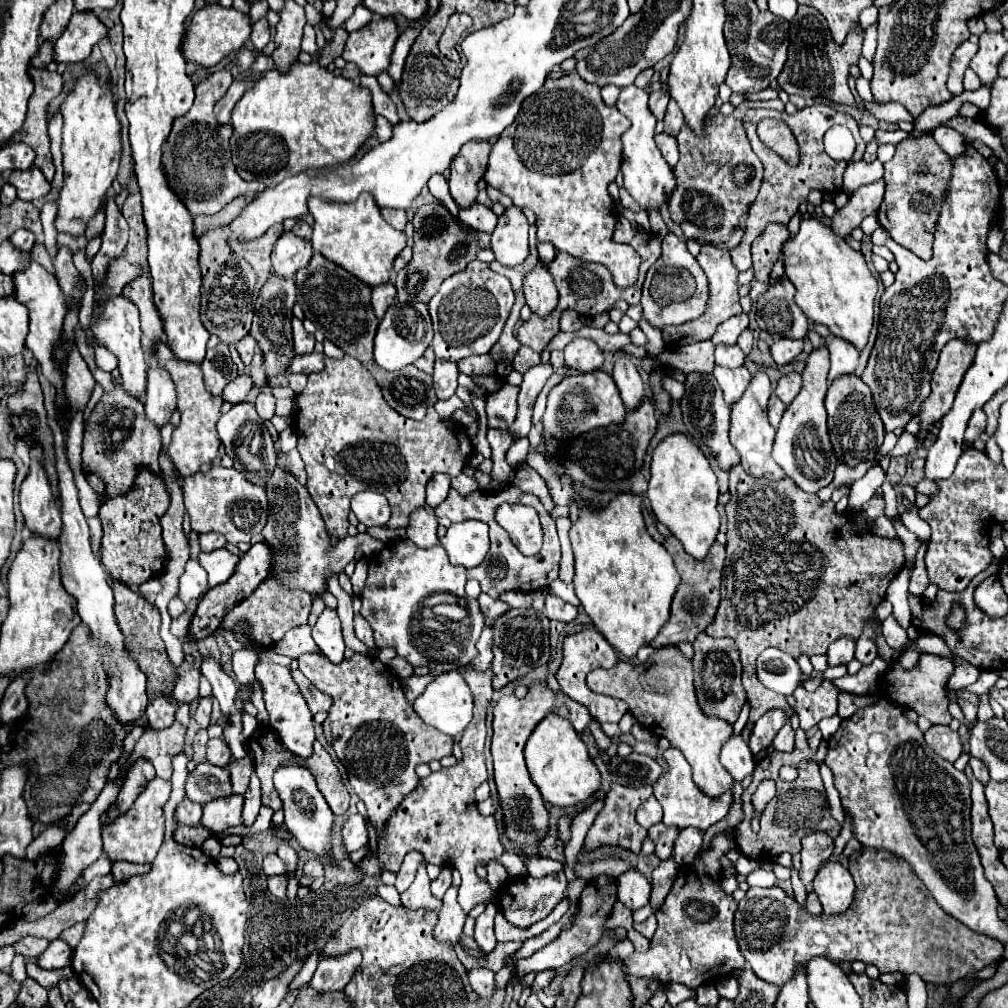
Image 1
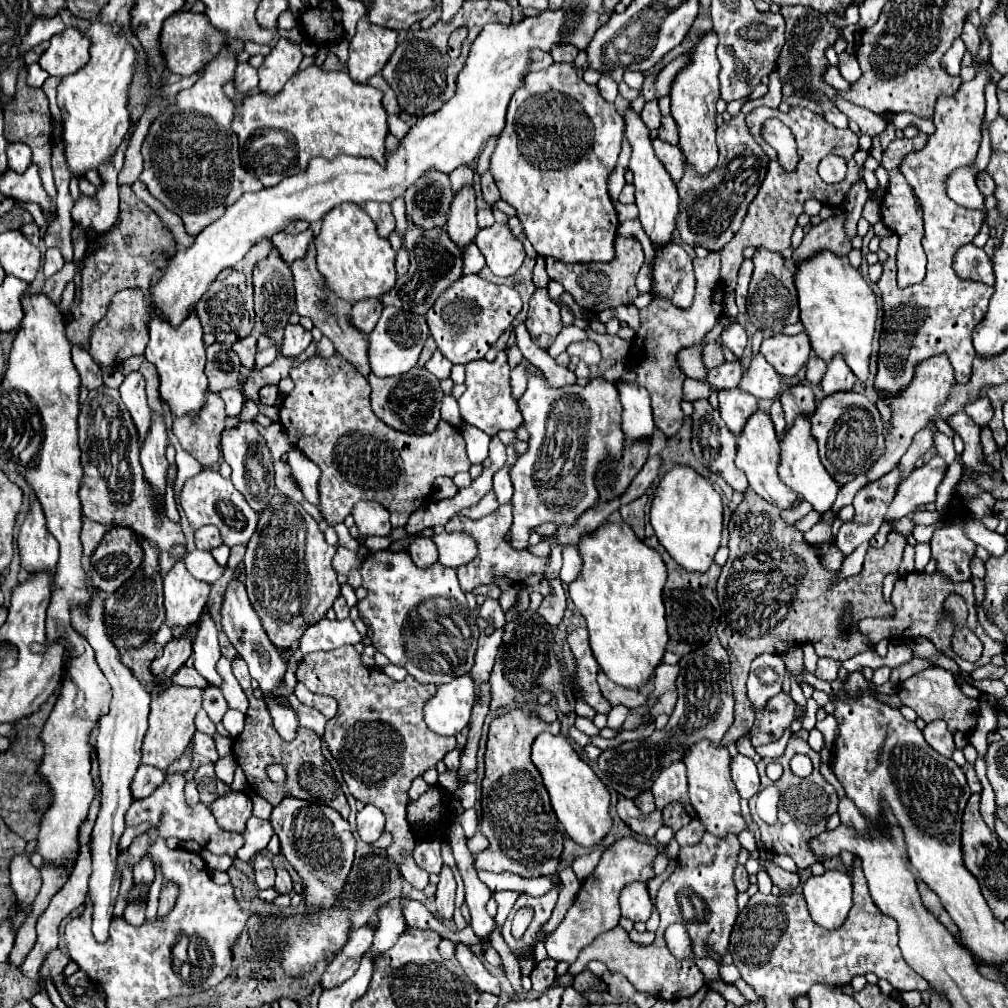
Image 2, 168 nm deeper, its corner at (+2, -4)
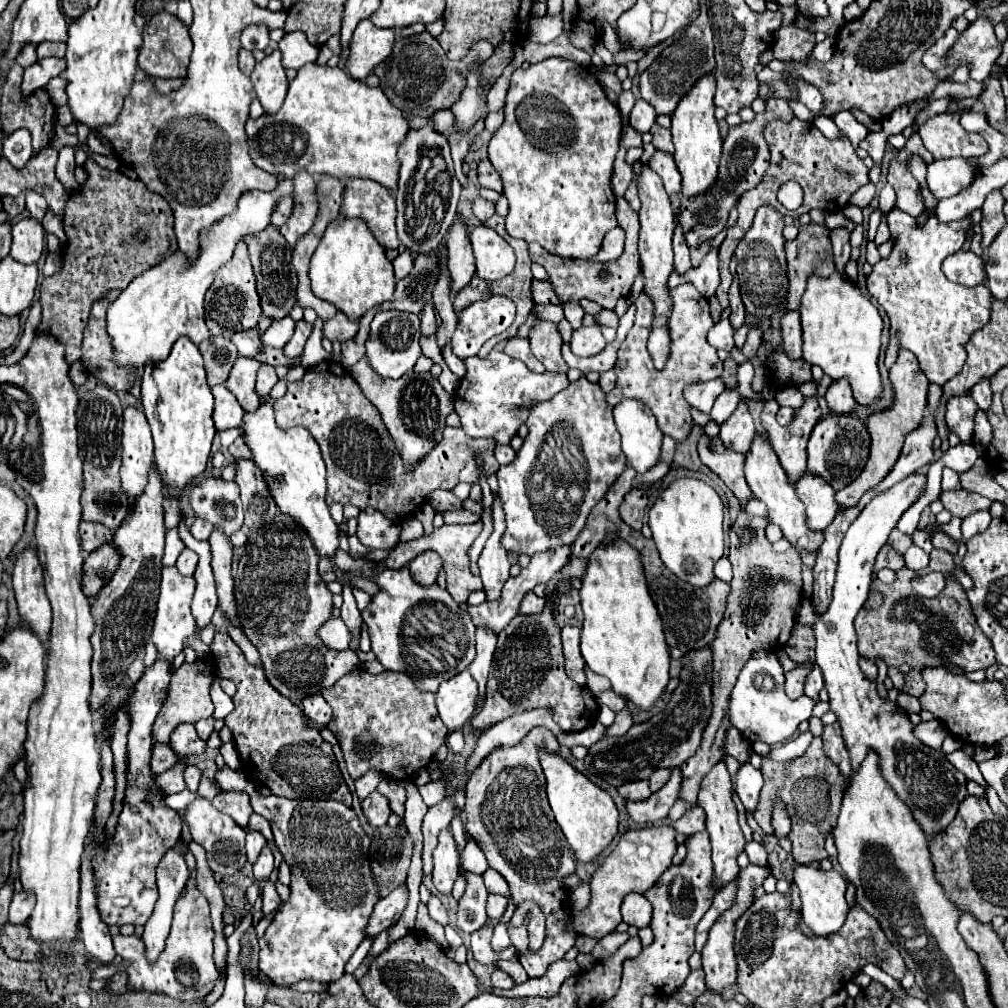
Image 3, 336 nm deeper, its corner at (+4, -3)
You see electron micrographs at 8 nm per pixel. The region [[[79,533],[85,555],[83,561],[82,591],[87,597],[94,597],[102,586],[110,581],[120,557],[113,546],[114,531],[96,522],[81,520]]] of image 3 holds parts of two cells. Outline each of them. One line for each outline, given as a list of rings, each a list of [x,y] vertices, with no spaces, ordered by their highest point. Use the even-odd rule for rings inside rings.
[[[81,520],[79,533],[84,555],[94,552],[102,545],[113,544],[114,531],[96,522]]]
[[[113,544],[102,545],[94,552],[85,555],[81,584],[82,591],[87,597],[94,597],[100,592],[102,586],[110,581],[118,563],[120,563],[119,553]]]

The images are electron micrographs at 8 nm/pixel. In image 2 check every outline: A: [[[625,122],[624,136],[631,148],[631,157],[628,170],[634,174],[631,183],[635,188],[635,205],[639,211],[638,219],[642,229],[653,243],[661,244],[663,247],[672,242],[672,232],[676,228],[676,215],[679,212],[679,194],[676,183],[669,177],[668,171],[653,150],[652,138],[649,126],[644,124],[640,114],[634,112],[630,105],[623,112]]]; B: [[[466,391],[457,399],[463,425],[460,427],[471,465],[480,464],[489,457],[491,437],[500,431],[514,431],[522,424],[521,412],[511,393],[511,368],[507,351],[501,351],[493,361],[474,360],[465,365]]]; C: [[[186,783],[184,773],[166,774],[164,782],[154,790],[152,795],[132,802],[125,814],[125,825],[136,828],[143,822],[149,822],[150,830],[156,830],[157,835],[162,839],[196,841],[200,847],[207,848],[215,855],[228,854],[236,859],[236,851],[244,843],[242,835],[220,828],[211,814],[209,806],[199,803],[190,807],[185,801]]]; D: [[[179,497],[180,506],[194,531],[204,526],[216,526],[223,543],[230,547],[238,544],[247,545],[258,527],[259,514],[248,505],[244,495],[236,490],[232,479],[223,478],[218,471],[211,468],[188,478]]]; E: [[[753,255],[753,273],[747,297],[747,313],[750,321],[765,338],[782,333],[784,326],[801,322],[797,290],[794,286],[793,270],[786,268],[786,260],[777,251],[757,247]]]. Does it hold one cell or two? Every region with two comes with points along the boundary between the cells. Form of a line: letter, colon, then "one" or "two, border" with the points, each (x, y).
A: one
B: two, border (464, 423), (474, 425), (490, 437)
C: one
D: one
E: one

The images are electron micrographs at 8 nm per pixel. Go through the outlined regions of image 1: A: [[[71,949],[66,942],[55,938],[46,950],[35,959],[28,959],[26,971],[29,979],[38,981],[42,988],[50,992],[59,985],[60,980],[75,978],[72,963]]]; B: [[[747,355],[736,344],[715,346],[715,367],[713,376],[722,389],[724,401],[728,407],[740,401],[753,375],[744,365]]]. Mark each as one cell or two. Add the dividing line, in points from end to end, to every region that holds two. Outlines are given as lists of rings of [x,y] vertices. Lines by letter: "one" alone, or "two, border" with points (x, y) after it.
A: two, border (34, 959), (44, 969), (61, 967), (63, 965), (70, 966)
B: two, border (715, 365), (722, 365), (727, 368), (743, 365)

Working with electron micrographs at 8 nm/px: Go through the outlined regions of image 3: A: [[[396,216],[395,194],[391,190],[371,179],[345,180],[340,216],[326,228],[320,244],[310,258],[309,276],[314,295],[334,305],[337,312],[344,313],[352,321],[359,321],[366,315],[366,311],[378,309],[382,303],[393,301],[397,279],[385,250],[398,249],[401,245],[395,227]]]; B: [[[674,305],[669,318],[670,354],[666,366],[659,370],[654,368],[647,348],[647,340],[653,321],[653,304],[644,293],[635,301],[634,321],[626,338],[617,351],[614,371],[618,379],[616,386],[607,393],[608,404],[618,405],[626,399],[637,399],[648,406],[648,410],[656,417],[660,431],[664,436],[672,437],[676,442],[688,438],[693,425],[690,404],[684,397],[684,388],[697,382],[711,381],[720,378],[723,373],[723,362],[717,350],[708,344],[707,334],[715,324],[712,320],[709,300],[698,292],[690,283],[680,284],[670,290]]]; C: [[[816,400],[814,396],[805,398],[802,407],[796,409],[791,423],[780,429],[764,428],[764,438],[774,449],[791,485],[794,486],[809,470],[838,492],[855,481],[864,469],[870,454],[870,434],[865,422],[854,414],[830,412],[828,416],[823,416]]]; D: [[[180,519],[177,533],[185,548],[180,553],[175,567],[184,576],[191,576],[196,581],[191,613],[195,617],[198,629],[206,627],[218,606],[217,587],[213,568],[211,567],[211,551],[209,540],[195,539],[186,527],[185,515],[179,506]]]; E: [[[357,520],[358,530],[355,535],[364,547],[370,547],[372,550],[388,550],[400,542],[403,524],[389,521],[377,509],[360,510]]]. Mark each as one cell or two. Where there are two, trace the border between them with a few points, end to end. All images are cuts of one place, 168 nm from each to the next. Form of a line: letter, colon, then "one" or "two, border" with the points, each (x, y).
A: two, border (340, 216), (345, 218), (359, 217), (373, 237), (385, 249)
B: one
C: two, border (823, 416), (813, 427), (807, 440), (807, 469)
D: two, border (185, 548), (193, 550), (198, 557), (196, 567), (190, 575)
E: one

